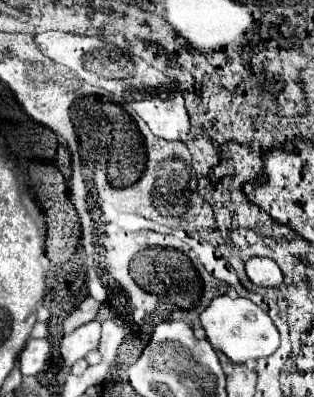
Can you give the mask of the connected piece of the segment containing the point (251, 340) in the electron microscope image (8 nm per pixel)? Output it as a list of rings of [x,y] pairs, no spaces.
[[[227,295],[215,297],[209,303],[209,307],[199,315],[199,321],[213,349],[225,353],[233,363],[245,363],[247,359],[269,357],[279,347],[279,331],[273,325],[271,317],[245,297],[237,297],[237,299],[231,299]]]

